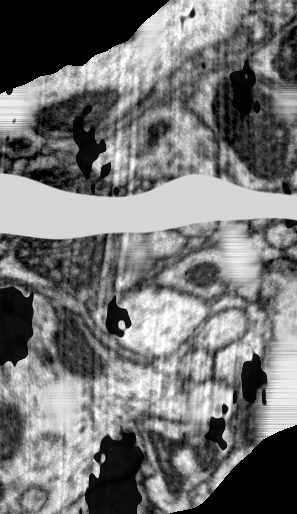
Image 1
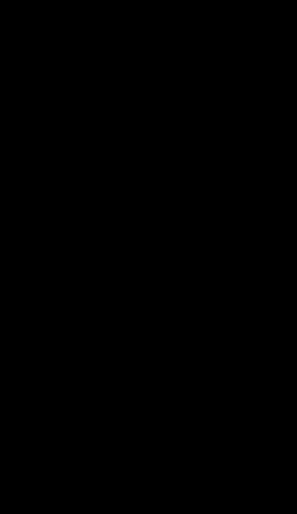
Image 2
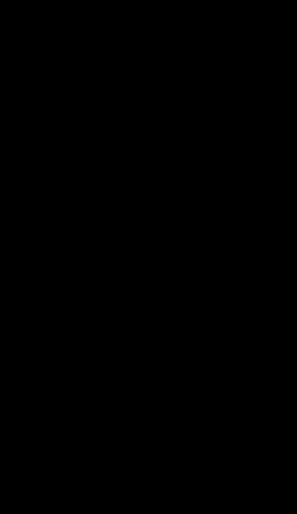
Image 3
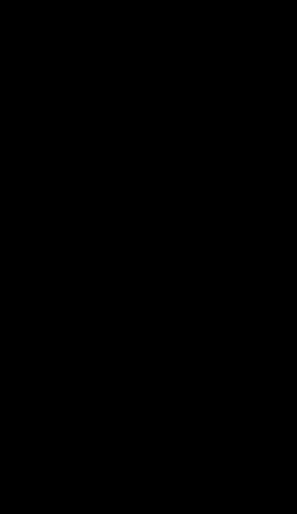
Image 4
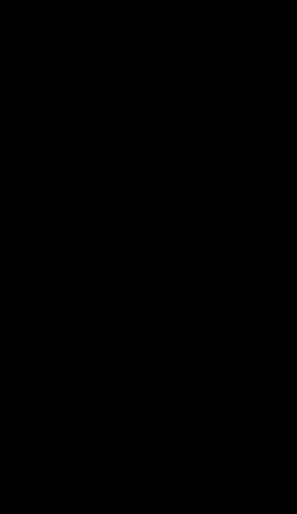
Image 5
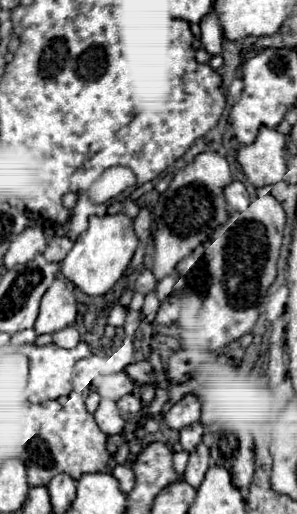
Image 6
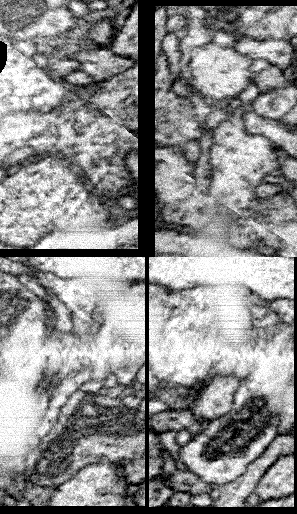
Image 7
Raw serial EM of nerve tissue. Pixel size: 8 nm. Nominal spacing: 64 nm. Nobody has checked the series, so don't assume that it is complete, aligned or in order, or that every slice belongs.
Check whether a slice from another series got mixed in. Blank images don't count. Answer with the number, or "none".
7

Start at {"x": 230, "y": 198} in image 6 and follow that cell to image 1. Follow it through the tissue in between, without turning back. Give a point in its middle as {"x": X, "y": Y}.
{"x": 40, "y": 161}

